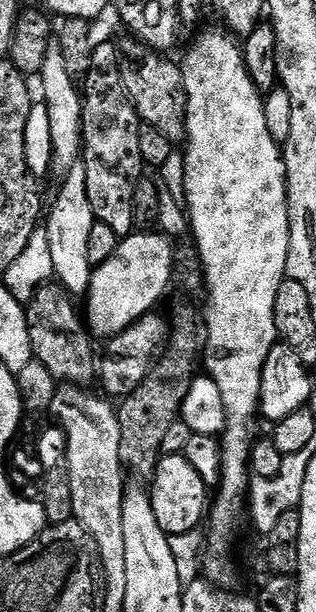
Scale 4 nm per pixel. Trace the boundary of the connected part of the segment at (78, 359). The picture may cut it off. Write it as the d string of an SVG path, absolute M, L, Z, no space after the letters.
M49 282L43 284L37 292L32 295L26 302L24 313L26 314L26 322L30 325L30 342L32 343L32 354L35 359L42 362L42 366L46 366L46 370L50 370L50 374L54 374L57 382L66 384L78 384L88 386L97 379L98 376L98 348L95 348L94 337L86 327L85 321L76 313L77 301L71 292L67 292L59 282Z

